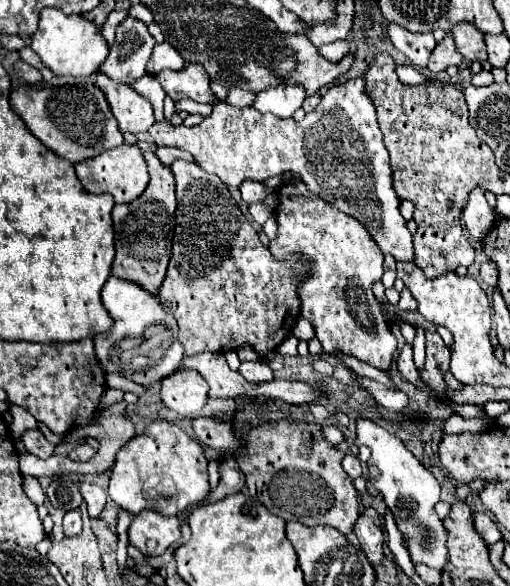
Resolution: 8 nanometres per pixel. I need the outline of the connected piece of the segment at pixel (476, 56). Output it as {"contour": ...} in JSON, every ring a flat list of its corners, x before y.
{"contour":[[460,23,460,25,454,25,450,33,452,33,452,37,454,37,456,49,460,49,460,53,464,55,464,59,486,63,484,37,482,37,482,33,480,33,474,25]]}

